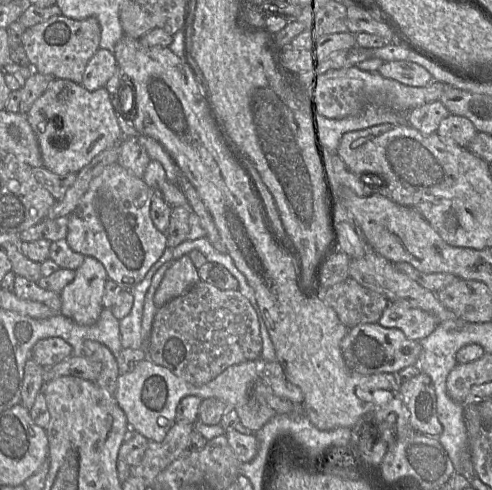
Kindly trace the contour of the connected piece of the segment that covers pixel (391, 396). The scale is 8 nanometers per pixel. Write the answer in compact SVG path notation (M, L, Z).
M126 35L115 45L114 56L122 71L123 84L126 81L130 83L131 99L135 97L136 114L132 118L132 124L137 136L145 135L158 141L196 189L213 218L227 253L254 289L258 307L275 348L277 361L287 379L302 390L304 413L311 423L323 431L339 427L352 429L361 418L369 418L377 426L379 436L388 446L398 438L416 433L409 422L410 412L401 396L402 380L398 375L365 375L351 370L340 348L340 343L349 329L321 296L306 297L299 291L295 281L298 273L297 258L294 252L288 254L274 243L249 179L219 141L210 119L206 98L183 59L168 47L144 47L139 39Z

